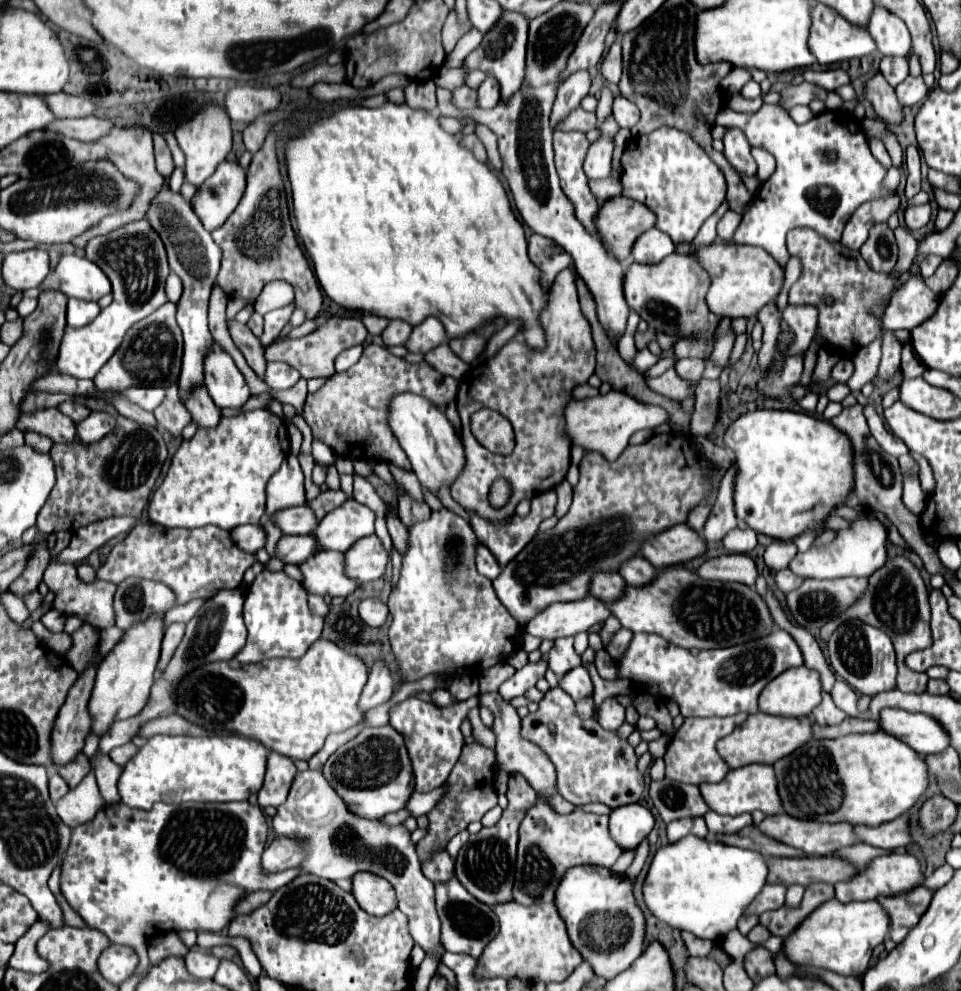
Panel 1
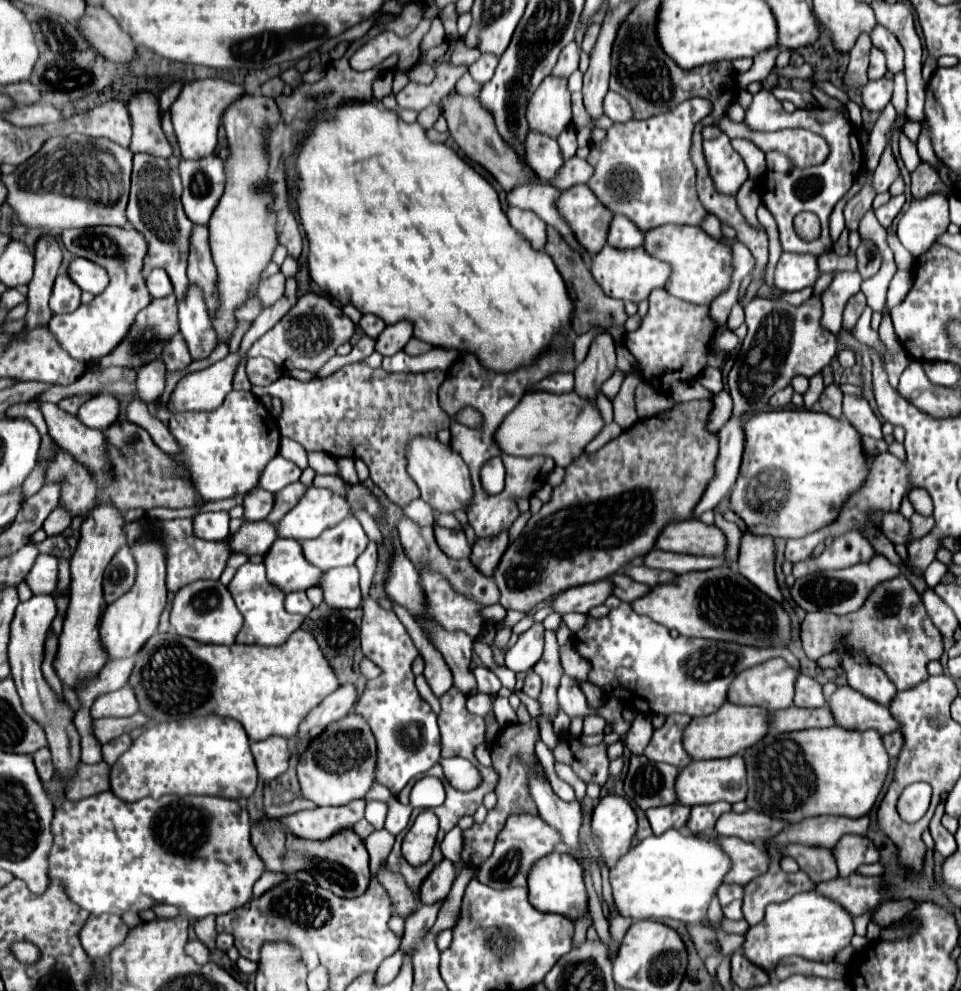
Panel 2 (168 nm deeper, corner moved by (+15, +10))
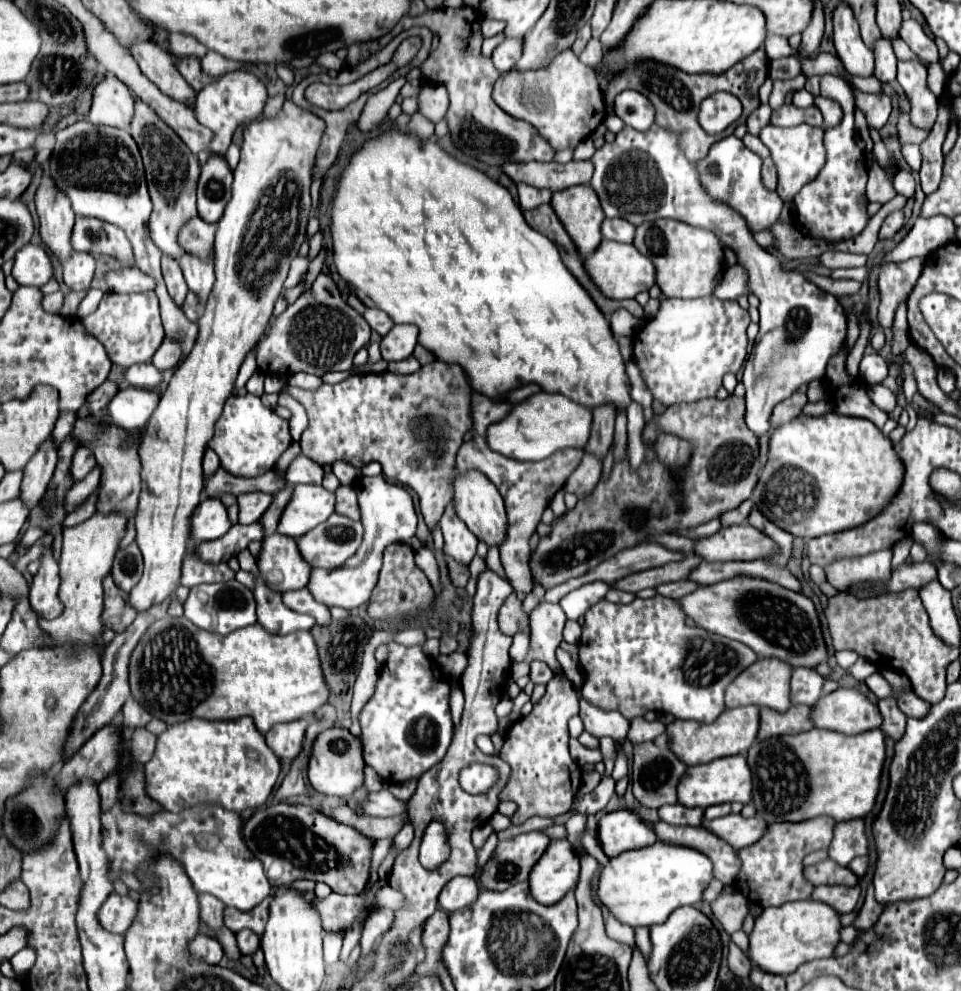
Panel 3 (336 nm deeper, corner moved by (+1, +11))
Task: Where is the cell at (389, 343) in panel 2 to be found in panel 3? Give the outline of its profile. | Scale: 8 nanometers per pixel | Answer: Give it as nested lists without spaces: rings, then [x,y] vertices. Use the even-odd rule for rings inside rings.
[[[394,325],[386,337],[380,341],[380,353],[384,361],[402,361],[410,357],[416,347],[418,327],[416,325]]]

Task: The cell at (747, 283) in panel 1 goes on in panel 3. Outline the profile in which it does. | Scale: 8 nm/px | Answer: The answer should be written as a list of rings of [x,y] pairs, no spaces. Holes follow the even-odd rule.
[[[666,219],[666,221],[652,221],[650,225],[638,225],[634,235],[634,247],[650,257],[656,269],[656,285],[666,297],[678,299],[696,299],[712,295],[714,285],[722,275],[722,243],[714,233],[706,229],[686,225],[682,221]]]

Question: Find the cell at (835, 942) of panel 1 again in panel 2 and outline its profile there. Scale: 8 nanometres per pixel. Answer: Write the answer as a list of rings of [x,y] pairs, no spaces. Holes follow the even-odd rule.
[[[816,890],[796,894],[788,902],[772,904],[760,924],[750,926],[742,952],[752,958],[764,970],[770,970],[784,956],[802,956],[818,962],[832,962],[840,950],[844,950],[854,936],[854,922],[848,910],[838,902],[832,902]]]

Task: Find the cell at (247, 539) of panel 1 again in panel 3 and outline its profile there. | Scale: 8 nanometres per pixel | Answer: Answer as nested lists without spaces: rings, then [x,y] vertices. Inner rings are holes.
[[[204,497],[190,519],[190,539],[196,543],[218,539],[232,527],[224,503],[220,499],[214,501],[212,497]]]

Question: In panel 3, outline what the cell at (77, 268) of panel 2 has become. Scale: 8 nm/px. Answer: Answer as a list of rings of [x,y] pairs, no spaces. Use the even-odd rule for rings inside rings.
[[[138,267],[122,269],[122,271],[110,271],[106,275],[108,287],[114,293],[140,293],[140,291],[154,291],[156,281],[154,277],[142,273]]]

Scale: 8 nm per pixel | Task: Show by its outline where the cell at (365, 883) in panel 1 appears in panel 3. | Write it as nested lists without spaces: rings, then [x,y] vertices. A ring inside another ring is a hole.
[[[278,803],[266,811],[256,811],[244,825],[242,835],[264,865],[268,881],[276,885],[290,885],[296,879],[322,881],[340,895],[362,893],[372,859],[372,841],[350,825],[342,825],[308,805]]]

